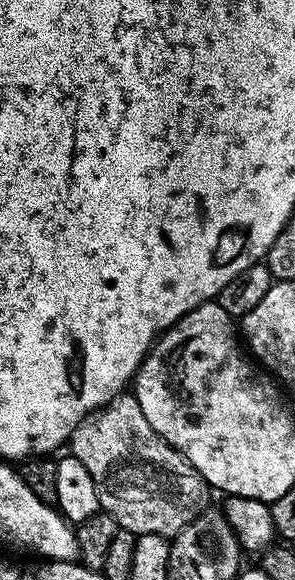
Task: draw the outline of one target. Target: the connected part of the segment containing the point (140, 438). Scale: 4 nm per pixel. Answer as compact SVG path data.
M124 394L110 400L98 412L86 416L77 430L73 430L69 452L77 458L77 462L81 462L81 466L85 466L85 470L89 470L89 478L93 478L93 486L97 486L100 509L108 512L119 527L128 528L130 532L174 538L206 505L203 503L207 500L209 488L203 475L173 445L161 438L153 426L149 426L149 418L145 418L134 394Z

